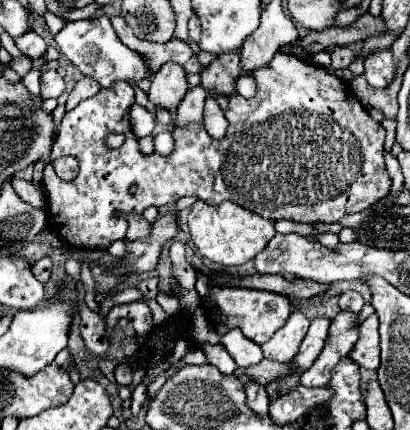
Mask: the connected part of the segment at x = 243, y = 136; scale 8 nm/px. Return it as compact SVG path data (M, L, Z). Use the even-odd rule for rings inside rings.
M285 52L275 54L267 66L255 68L253 78L257 82L257 94L253 98L243 98L237 92L229 96L225 112L229 128L221 140L213 140L203 124L187 124L175 128L175 150L169 156L157 152L145 156L139 152L137 136L129 122L129 110L135 104L135 92L129 82L115 82L111 88L101 88L93 98L67 110L57 128L51 162L61 156L75 156L81 170L77 178L63 182L51 164L45 166L43 188L47 194L47 220L51 230L67 244L73 244L73 248L105 250L113 242L125 238L125 214L141 214L149 206L171 206L183 196L197 196L211 206L231 200L275 222L337 222L347 214L373 206L391 192L391 176L383 160L385 130L367 114L349 82ZM111 132L125 134L125 142L117 150L109 150L103 144L105 136Z

